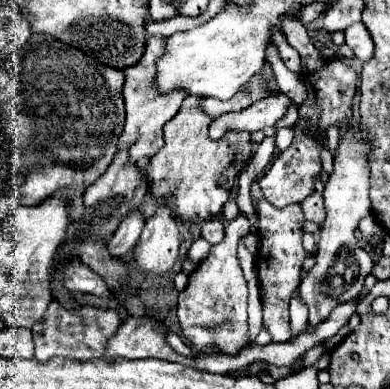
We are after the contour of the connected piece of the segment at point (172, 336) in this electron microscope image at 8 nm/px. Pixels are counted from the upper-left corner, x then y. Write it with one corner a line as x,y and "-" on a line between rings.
167,330
166,341
169,346
179,354
191,358
195,357
195,353
174,332

